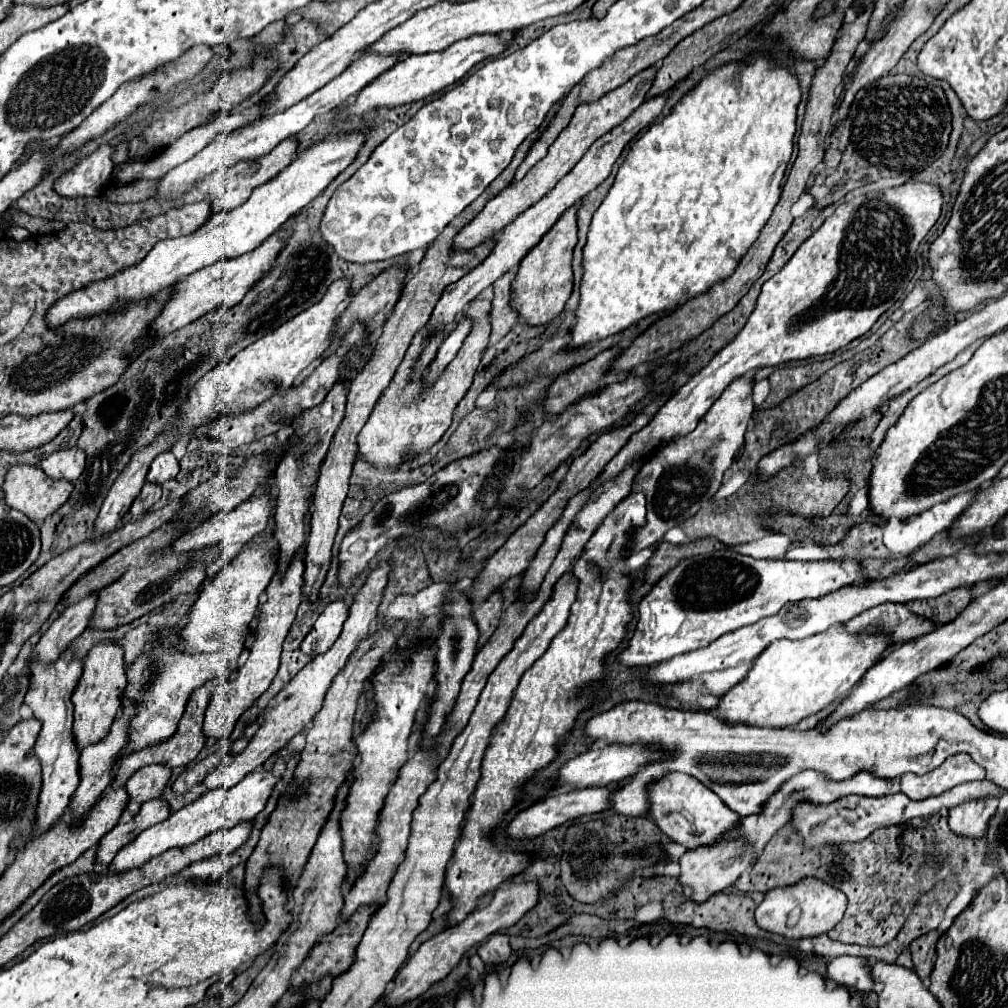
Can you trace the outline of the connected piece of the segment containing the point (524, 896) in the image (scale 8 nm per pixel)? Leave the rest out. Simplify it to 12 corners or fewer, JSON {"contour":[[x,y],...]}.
{"contour":[[506,883],[488,907],[430,937],[394,979],[388,1005],[422,995],[466,949],[514,925],[536,883]]}

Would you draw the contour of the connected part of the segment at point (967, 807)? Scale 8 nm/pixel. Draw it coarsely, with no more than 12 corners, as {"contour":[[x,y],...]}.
{"contour":[[998,797],[950,809],[948,825],[960,837],[984,837]]}

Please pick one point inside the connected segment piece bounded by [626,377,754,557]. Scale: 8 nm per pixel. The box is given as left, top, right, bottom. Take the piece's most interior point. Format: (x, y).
(688, 471)

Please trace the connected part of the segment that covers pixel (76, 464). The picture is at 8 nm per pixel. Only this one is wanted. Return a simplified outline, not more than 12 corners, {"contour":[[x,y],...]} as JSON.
{"contour":[[78,447],[60,449],[42,461],[52,479],[76,481],[86,467]]}

